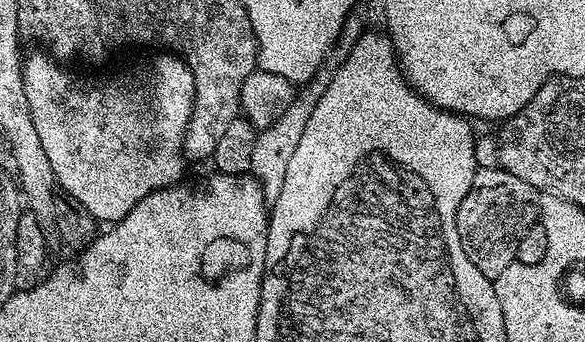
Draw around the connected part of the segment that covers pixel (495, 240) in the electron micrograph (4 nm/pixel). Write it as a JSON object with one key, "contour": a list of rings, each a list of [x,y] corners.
{"contour":[[[478,168],[471,191],[467,191],[457,212],[457,230],[463,251],[467,251],[467,259],[471,259],[485,277],[495,279],[507,271],[509,264],[518,260],[517,248],[525,232],[535,225],[539,217],[539,193],[505,169],[492,168]]]}

